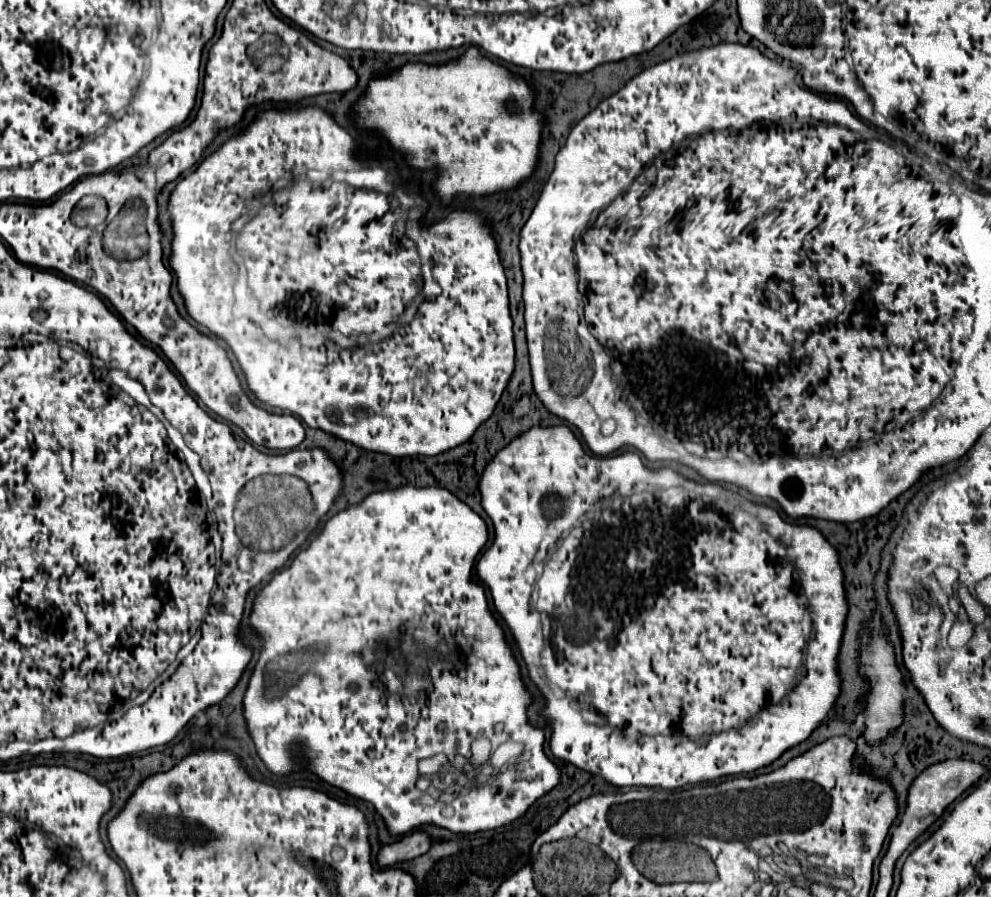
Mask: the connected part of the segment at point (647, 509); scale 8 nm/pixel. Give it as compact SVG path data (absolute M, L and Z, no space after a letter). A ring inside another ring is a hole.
M535 426L535 428L531 428L531 430L529 430L529 432L525 432L525 434L521 434L521 436L519 436L519 438L517 438L517 440L513 440L513 442L511 442L511 444L509 444L509 446L505 446L505 448L503 448L503 450L501 450L501 452L497 452L497 456L495 456L495 458L493 458L493 462L489 462L489 466L487 466L487 468L485 468L485 472L483 472L483 476L481 476L481 482L479 482L479 486L481 486L481 504L483 504L483 508L485 508L485 512L487 512L487 514L489 514L489 518L491 518L491 520L493 520L493 526L495 526L495 540L493 540L493 544L491 544L491 548L489 548L489 550L485 550L485 552L483 552L483 556L481 556L481 558L479 558L479 562L477 562L477 576L479 576L479 580L481 580L481 582L483 582L483 584L487 584L487 586L489 586L489 590L491 590L491 594L493 594L493 604L495 604L495 608L497 608L497 612L499 612L499 614L501 614L501 616L503 616L503 618L505 618L505 622L507 622L507 626L509 626L509 628L511 628L511 632L513 632L513 636L515 636L515 640L517 640L517 644L519 644L519 648L521 648L521 656L523 656L523 660L525 660L525 662L527 662L527 668L529 668L529 676L531 676L531 680L533 680L533 682L535 682L535 684L537 684L537 686L539 686L539 688L541 688L541 694L542 694L542 696L543 696L543 699L544 699L544 700L545 700L545 704L547 704L547 706L545 706L545 708L543 708L543 710L541 710L541 712L543 712L543 714L545 714L545 716L547 716L547 718L549 718L549 720L551 720L551 728L553 728L553 732L551 732L551 752L553 752L553 754L555 754L555 756L557 756L557 758L561 758L561 760L567 760L567 762L571 762L571 764L575 764L575 766L577 766L577 768L581 768L581 770L587 770L587 772L593 772L593 774L599 774L599 776L603 776L603 778L605 778L605 780L607 780L607 782L611 782L611 784L615 784L615 786L647 786L647 788L663 788L663 790L675 790L675 788L681 788L681 786L687 786L687 784L701 784L701 782L705 782L705 780L707 780L707 782L713 782L713 780L719 780L719 778L721 778L721 776L729 776L729 774L745 774L745 772L753 772L753 770L757 770L757 768L763 768L763 766L767 766L767 764L771 764L771 762L773 762L773 760L777 760L777 758L779 758L779 756L781 756L781 754L783 754L783 752L785 752L785 750L787 750L787 748L791 748L791 746L795 746L795 744L799 744L799 742L803 742L803 740L805 740L805 738L807 738L807 736L809 736L809 734L811 734L811 732L813 732L813 730L815 730L815 728L817 728L817 726L819 726L819 724L821 724L821 722L823 722L823 720L825 720L825 718L827 718L827 714L829 714L829 712L831 712L831 708L833 708L833 704L835 704L835 698L837 698L837 694L839 694L839 680L837 680L837 654L839 654L839 644L841 644L841 636L843 636L843 626L845 626L845 616L847 616L847 598L845 598L845 588L843 588L843 572L841 572L841 566L839 566L839 556L837 556L837 550L835 550L835 548L833 548L833 546L831 546L831 544L829 544L829 542L827 542L827 540L825 540L825 538L823 538L823 534L821 534L821 532L819 532L819 530L815 530L815 528L811 528L811 526L797 526L797 524L789 524L789 522L785 522L785 520L781 520L781 516L779 516L779 512L777 512L777 510L773 510L773 508L769 508L769 506L755 506L755 504L753 504L753 502L747 502L747 500L741 500L741 496L733 496L733 498L731 498L731 500L733 500L733 502L735 502L735 504L741 504L741 508L745 508L745 510L747 510L747 512L753 512L753 514L755 514L755 516L761 516L761 522L763 522L763 524L765 524L765 526L763 526L763 530L761 530L761 522L759 522L759 520L757 520L757 518L755 518L755 516L751 516L751 514L747 514L747 516L741 516L741 512L739 512L739 516L737 516L737 524L727 524L727 522L725 522L725 518L723 518L723 514L721 514L721 512L719 512L719 510L713 510L713 508L709 508L709 506L707 506L707 502L709 502L709 498L707 498L707 496L703 496L703 510L697 510L697 512L691 512L691 510L689 510L689 506L687 506L687 504L689 504L689 497L693 497L693 494L694 494L694 492L695 492L695 493L697 493L697 492L698 492L698 491L699 491L699 493L700 493L700 491L701 491L701 494L702 494L702 487L700 487L700 486L701 486L701 485L704 485L704 484L706 484L706 483L703 483L703 482L702 482L702 481L696 481L696 480L694 480L694 481L693 481L693 480L685 480L685 478L683 478L683 476L682 476L682 475L681 475L681 474L680 474L680 473L678 473L678 472L676 472L676 471L674 471L674 470L673 470L673 469L671 469L671 468L663 468L663 470L657 470L657 472L651 472L651 470L647 470L647 468L645 468L645 466L643 466L643 462L641 462L641 457L640 457L640 455L639 455L639 454L638 454L638 453L636 453L636 452L634 452L634 451L631 451L631 450L626 450L626 451L623 451L623 454L617 454L617 456L605 456L605 458L599 458L599 456L591 456L591 454L587 454L587 452L585 452L585 450L583 450L583 448L581 448L581 444L579 444L579 440L577 440L577 438L575 438L575 434L573 434L573 432L571 432L571 430L569 430L569 428L567 428L567 426L555 426L555 428L537 428L537 426ZM711 528L717 528L717 530L719 530L719 532L721 532L721 536L723 536L723 534L731 534L731 542L729 542L729 544L727 544L727 546L725 546L725 544L721 544L721 542L719 542L719 544L717 544L717 542L713 542L713 540L709 540L709 538L707 538L707 536L711 536L711 534L709 534L709 530L711 530ZM779 540L781 540L781 541L782 541L782 542L783 542L783 543L784 543L784 544L785 544L785 546L787 546L787 548L789 548L789 556L793 556L793 564L797 564L797 572L801 572L801 588L803 588L803 592L805 592L805 596L807 596L807 600L809 600L809 608L811 608L811 610L810 610L810 614L811 614L811 616L812 616L812 620L813 620L813 636L811 636L811 638L809 638L809 644L805 644L805 642L807 642L807 636L809 636L809 634L811 634L811 616L809 616L809 612L807 612L807 600L805 600L805 596L803 596L803 594L801 594L801 592L799 592L799 588L797 588L797 584L795 584L795 580L793 580L793 564L791 564L791 562L789 562L789 560L787 560L787 556L785 556L785 546L783 546L783 544L781 544L781 542L779 542ZM560 542L561 542L561 543L562 543L562 542L563 542L563 548L561 548L561 552L565 552L565 554L563 554L563 555L560 555L560 556L558 556L558 555L557 555L557 552L558 552L558 551L559 551L559 549L560 549L560 548L559 548L559 547L560 547L560 545L559 545L559 543L560 543ZM535 552L536 552L536 554L537 554L537 555L540 555L540 557L541 557L541 555L543 555L543 558L545 558L545 554L546 554L546 558L545 558L545 561L546 561L546 572L545 572L545 573L537 573L537 572L536 572L536 571L535 571L535 569L534 569L534 565L533 565L533 564L534 564L534 563L533 563L533 561L531 561L531 560L533 560L533 557L534 557L534 556L535 556ZM533 599L536 599L536 602L535 602L535 604L534 604L534 606L533 606L533 608L534 608L534 609L533 609L533 610L531 610L531 608L530 608L530 602L531 602L531 601L532 601L532 600L533 600ZM803 648L805 648L805 676L803 676L803 678L801 678L801 680L799 680L799 678L797 678L797 676L799 676L799 670L801 670L801 656L803 656Z

